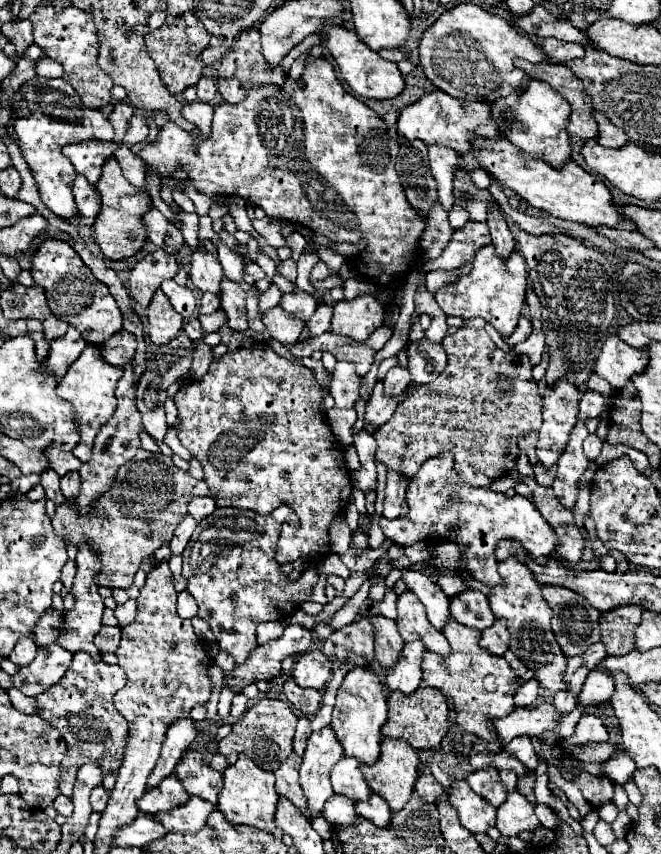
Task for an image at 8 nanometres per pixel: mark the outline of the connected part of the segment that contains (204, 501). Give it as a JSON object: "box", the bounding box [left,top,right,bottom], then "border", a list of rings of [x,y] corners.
{"box":[189,497,215,523],"border":[[[197,497],[193,499],[193,503],[189,503],[189,515],[201,523],[205,517],[209,517],[215,511],[215,501],[211,497]]]}

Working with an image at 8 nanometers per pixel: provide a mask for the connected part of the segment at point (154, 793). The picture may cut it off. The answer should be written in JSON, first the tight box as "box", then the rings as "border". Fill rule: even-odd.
{"box":[139,775,189,815],"border":[[[169,775],[159,787],[145,791],[145,795],[139,799],[139,811],[149,815],[165,813],[185,805],[187,801],[189,801],[189,795],[183,789],[181,781],[175,775]]]}

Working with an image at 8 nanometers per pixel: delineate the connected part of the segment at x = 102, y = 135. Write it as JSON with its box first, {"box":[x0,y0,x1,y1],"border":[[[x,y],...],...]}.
{"box":[13,77,113,219],"border":[[[35,77],[27,85],[23,85],[21,91],[25,91],[25,103],[29,103],[31,115],[13,121],[13,131],[17,137],[17,145],[39,185],[41,201],[61,219],[79,217],[71,191],[75,167],[71,167],[71,161],[61,153],[61,149],[69,143],[81,143],[89,139],[113,141],[113,125],[107,117],[103,117],[99,109],[85,107],[73,87],[65,83],[65,79]]]}

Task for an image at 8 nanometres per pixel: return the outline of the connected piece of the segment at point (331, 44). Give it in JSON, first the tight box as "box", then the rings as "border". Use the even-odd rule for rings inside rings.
{"box":[327,27,405,99],"border":[[[331,27],[329,35],[327,35],[327,47],[331,51],[331,55],[337,61],[337,67],[343,75],[343,79],[347,81],[347,85],[351,87],[353,93],[363,95],[365,99],[393,99],[399,93],[403,93],[405,89],[405,79],[401,75],[401,71],[397,69],[395,63],[385,61],[383,57],[379,57],[375,51],[371,51],[359,37],[355,31],[349,31],[345,27]]]}

